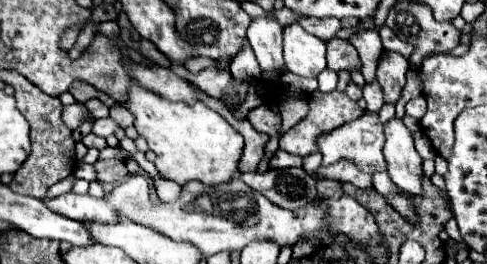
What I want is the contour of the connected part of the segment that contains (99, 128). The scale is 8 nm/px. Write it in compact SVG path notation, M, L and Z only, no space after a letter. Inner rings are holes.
M112 117L96 119L96 121L94 121L94 133L100 135L100 137L108 137L108 135L112 135L116 129L118 129L118 123L116 123Z

